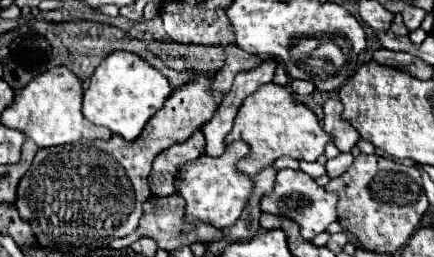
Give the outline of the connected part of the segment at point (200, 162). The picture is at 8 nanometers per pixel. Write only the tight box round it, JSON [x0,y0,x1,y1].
[174,142,252,228]

